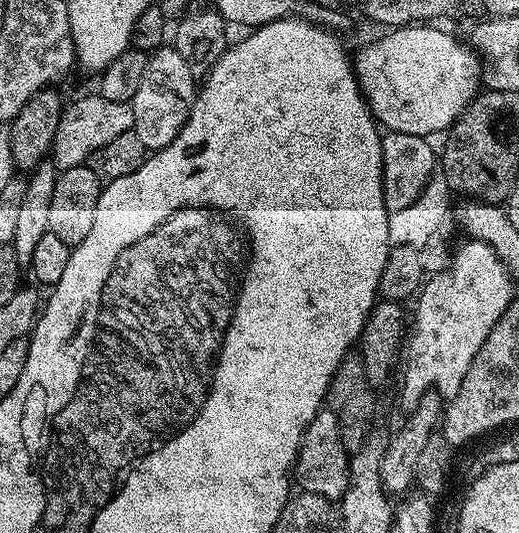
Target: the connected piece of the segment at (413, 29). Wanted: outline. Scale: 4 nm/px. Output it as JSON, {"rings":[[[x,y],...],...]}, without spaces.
{"rings":[[[432,23],[392,27],[385,32],[388,33],[385,37],[362,46],[354,53],[356,82],[360,85],[360,92],[368,102],[372,116],[387,132],[427,138],[431,138],[432,133],[443,134],[464,114],[481,88],[479,85],[480,83],[482,85],[482,73],[480,77],[482,63],[477,54],[475,52],[472,54],[458,38],[451,37],[446,30],[435,29],[436,27]]]}

